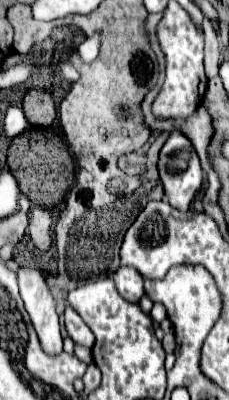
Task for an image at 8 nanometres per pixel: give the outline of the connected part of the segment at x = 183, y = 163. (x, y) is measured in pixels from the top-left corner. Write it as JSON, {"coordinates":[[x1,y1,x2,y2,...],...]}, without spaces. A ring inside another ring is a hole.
{"coordinates":[[172,131,160,151,160,179,166,199,180,211,188,211,196,191,202,187,204,171,194,145,178,131]]}

